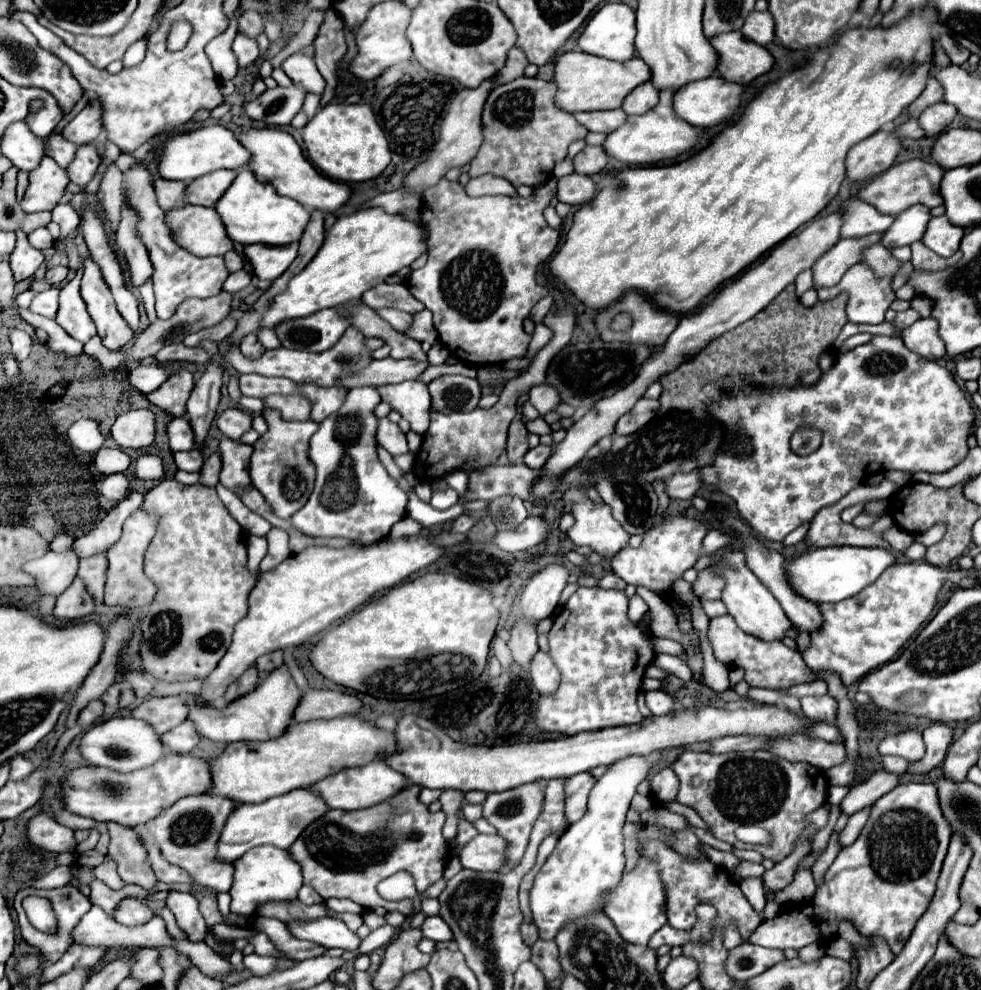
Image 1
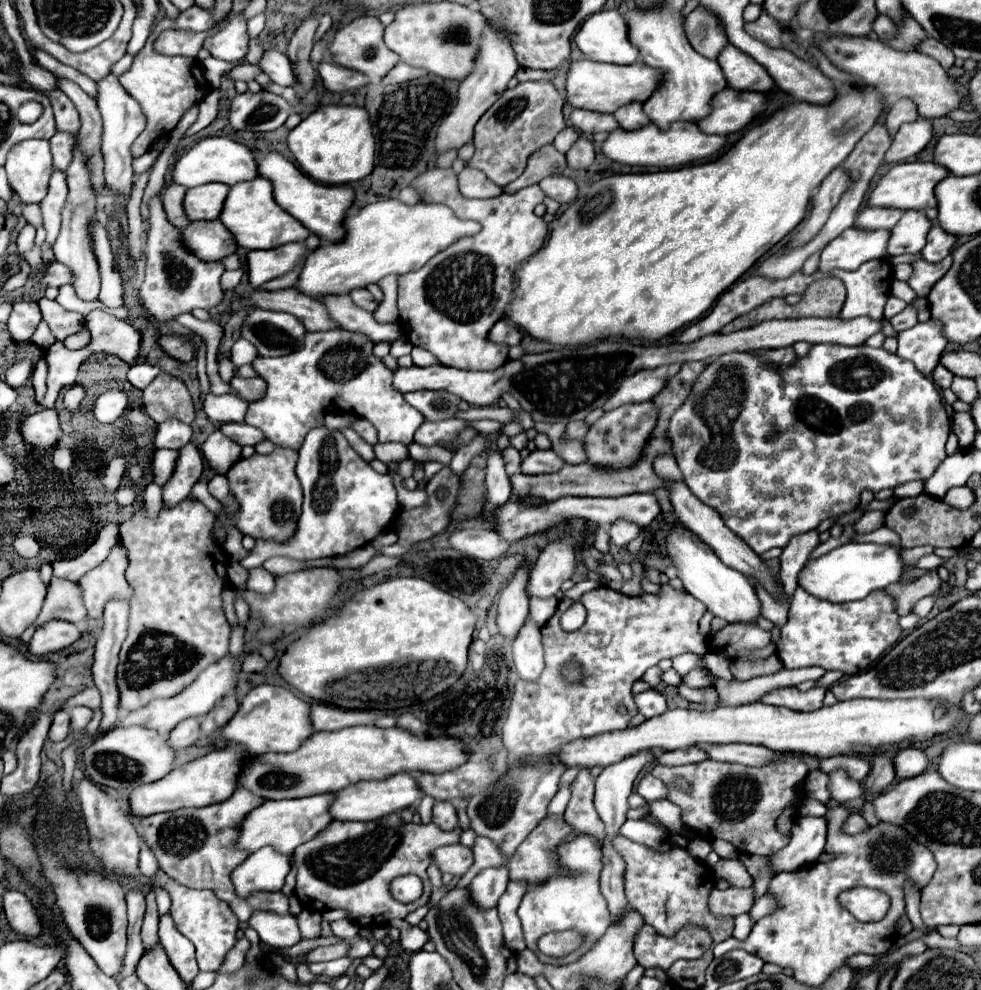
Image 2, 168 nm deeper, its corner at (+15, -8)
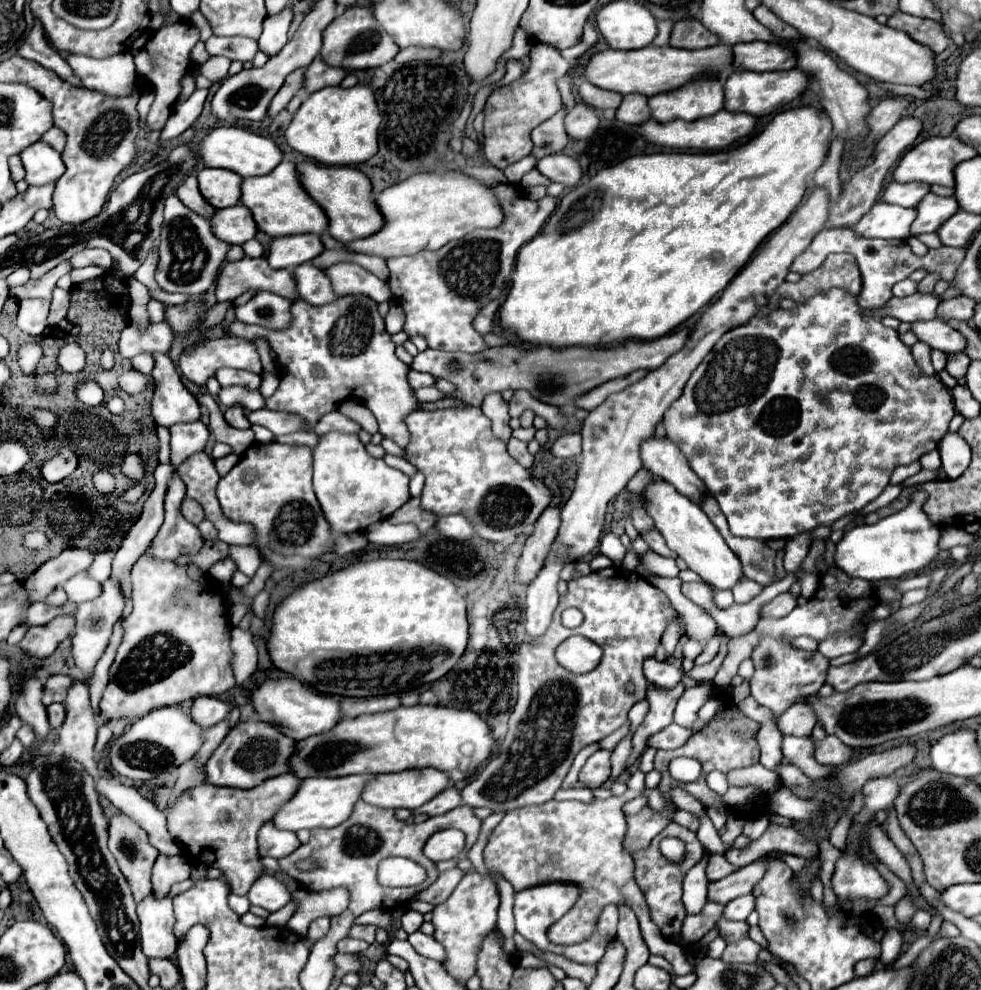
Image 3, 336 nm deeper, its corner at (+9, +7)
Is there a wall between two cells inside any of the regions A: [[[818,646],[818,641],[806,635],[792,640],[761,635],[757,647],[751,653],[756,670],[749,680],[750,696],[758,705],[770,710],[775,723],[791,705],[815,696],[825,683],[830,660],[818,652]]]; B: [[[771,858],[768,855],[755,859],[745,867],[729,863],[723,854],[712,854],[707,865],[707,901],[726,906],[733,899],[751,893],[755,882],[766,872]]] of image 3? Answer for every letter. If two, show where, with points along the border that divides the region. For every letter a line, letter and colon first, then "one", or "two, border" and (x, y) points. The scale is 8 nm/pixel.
A: two, border (792, 640), (791, 642), (798, 648), (817, 650)
B: two, border (741, 868), (729, 875), (709, 882)

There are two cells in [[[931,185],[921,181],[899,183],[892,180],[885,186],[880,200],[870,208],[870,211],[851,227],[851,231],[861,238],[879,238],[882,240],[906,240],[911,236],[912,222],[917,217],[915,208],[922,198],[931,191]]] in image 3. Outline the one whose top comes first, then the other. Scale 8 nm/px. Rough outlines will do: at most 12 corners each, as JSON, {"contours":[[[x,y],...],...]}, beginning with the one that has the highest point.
{"contours":[[[921,181],[885,186],[881,201],[915,208],[931,191]],[[880,199],[851,227],[861,238],[906,240],[916,208]]]}

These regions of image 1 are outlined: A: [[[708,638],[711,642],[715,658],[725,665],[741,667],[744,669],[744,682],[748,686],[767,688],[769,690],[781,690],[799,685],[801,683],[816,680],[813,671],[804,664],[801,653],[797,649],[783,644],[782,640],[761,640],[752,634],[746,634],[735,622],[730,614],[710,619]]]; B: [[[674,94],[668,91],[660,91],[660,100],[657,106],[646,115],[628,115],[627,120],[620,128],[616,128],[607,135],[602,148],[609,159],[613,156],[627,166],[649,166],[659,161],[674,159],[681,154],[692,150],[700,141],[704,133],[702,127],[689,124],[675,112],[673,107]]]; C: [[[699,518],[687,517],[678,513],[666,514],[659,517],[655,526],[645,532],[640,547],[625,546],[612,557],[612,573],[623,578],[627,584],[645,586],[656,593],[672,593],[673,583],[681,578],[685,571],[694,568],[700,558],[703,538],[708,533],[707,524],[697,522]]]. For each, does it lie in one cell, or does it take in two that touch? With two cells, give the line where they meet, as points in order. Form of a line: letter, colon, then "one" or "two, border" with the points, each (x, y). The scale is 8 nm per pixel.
A: one
B: one
C: one

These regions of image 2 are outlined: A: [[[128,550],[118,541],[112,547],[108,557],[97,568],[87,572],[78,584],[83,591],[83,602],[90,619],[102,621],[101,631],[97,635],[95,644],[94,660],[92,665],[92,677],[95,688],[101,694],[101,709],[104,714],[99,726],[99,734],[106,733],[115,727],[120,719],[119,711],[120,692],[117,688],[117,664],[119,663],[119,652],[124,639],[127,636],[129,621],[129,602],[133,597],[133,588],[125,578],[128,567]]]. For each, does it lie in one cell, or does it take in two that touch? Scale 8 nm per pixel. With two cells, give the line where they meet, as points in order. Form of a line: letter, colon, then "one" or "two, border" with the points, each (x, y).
A: two, border (128, 603), (125, 600), (110, 600), (104, 607), (102, 620)

